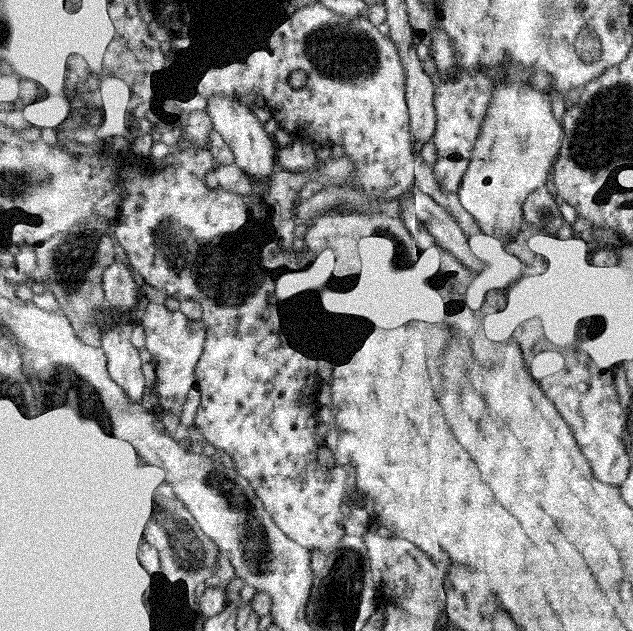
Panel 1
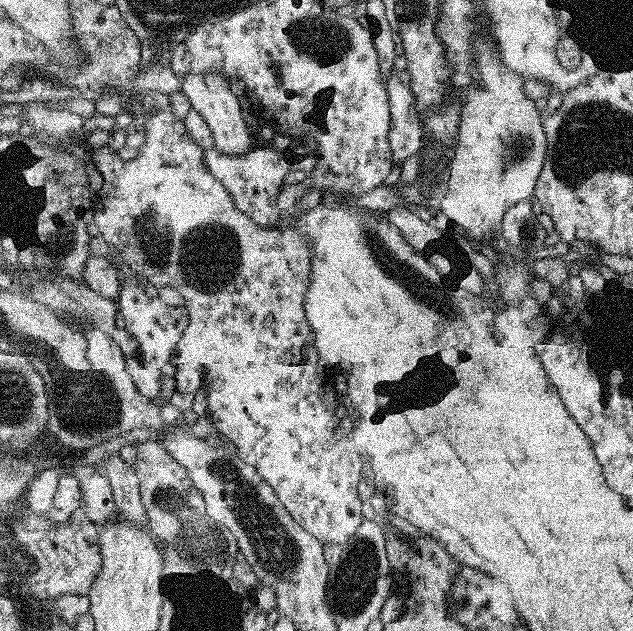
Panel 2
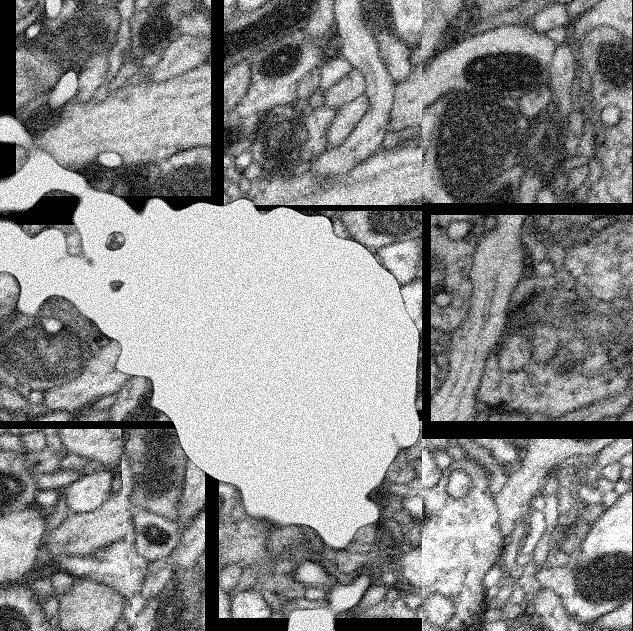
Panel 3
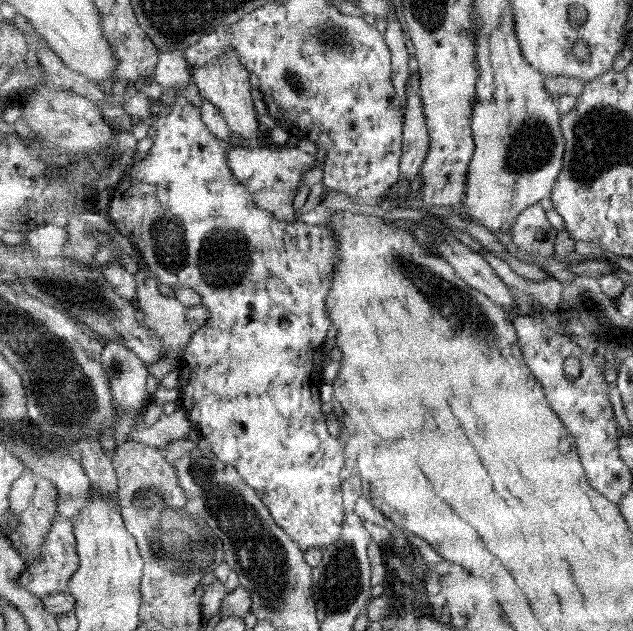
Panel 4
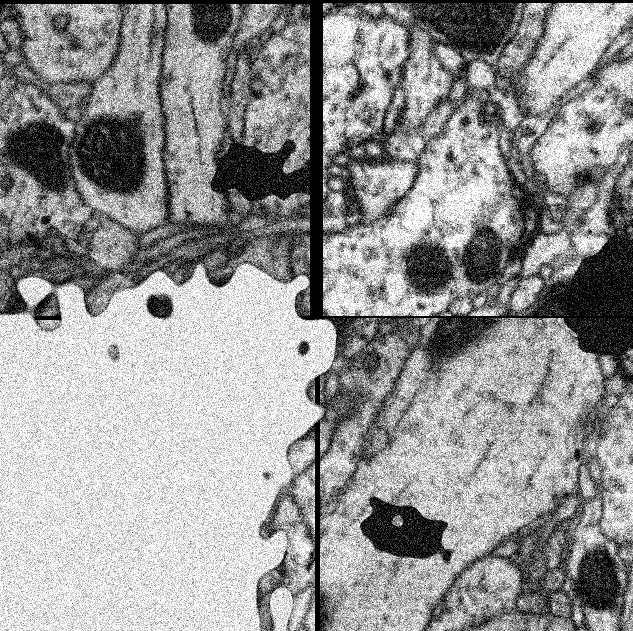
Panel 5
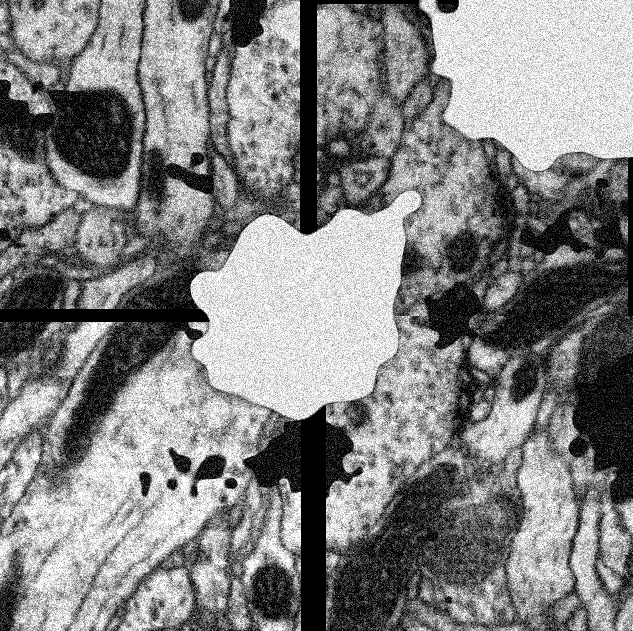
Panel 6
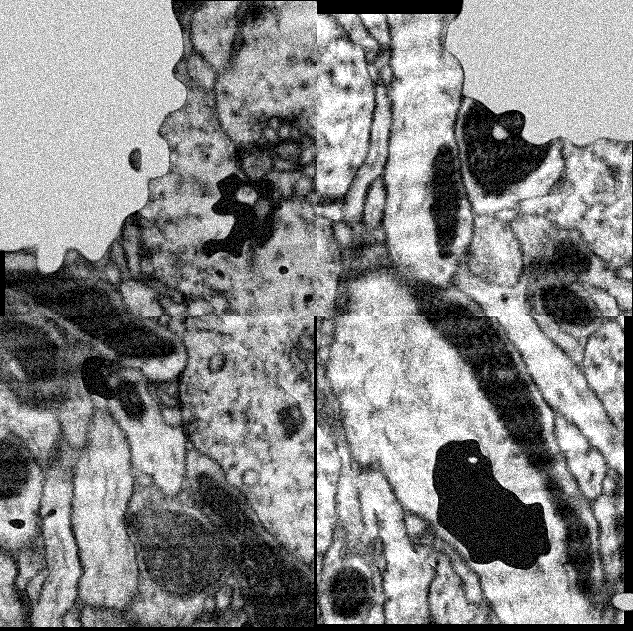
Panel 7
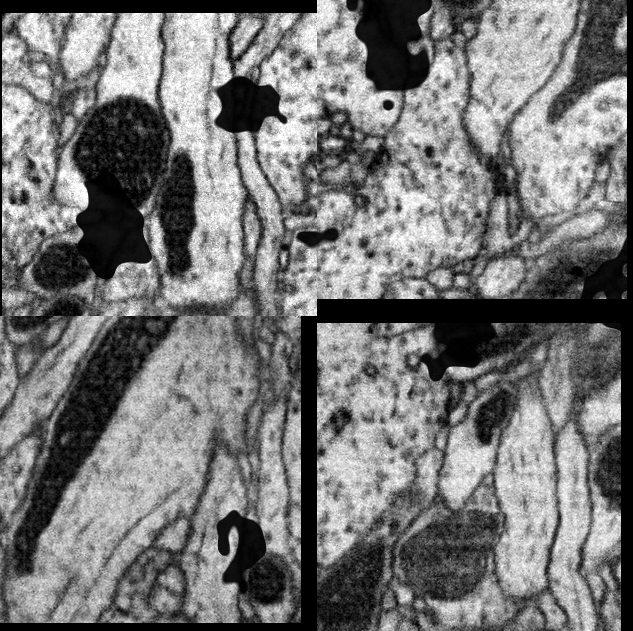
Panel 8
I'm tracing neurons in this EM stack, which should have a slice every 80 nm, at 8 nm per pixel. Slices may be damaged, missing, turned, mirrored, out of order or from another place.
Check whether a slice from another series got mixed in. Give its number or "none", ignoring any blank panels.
3

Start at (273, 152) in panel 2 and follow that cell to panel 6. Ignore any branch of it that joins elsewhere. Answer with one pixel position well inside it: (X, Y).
(358, 180)

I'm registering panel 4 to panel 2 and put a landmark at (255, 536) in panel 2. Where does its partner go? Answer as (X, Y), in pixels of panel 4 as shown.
(238, 535)

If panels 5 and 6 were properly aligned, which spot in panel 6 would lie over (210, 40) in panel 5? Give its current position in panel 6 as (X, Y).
(189, 22)

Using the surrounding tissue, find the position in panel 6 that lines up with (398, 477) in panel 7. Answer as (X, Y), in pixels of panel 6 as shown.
(198, 502)

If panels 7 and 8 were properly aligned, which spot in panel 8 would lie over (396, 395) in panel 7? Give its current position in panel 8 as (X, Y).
(200, 405)

